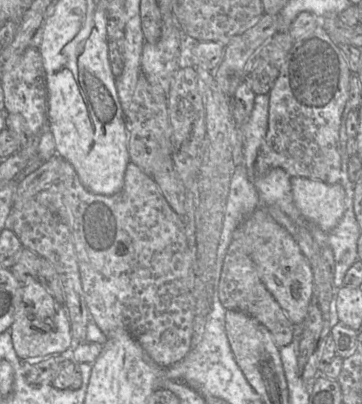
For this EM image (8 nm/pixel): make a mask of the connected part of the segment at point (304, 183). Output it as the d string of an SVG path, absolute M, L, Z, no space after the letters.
M291 177L295 206L324 232L333 230L345 209L345 190L340 183L327 184L306 177Z

